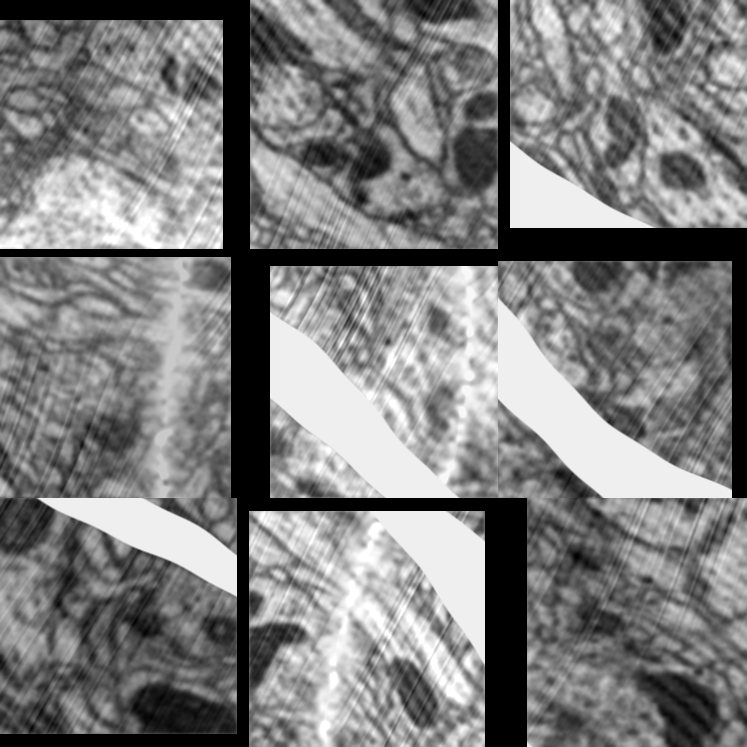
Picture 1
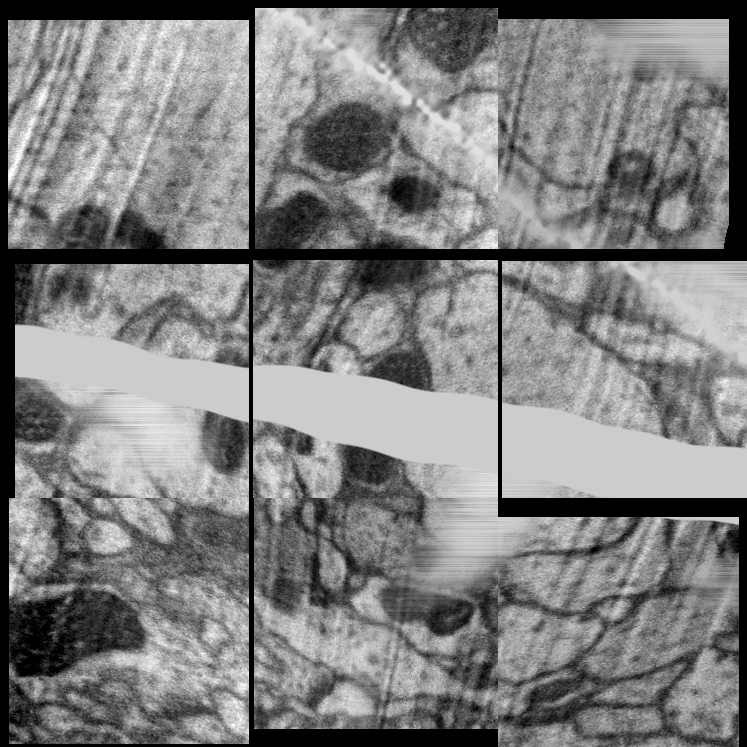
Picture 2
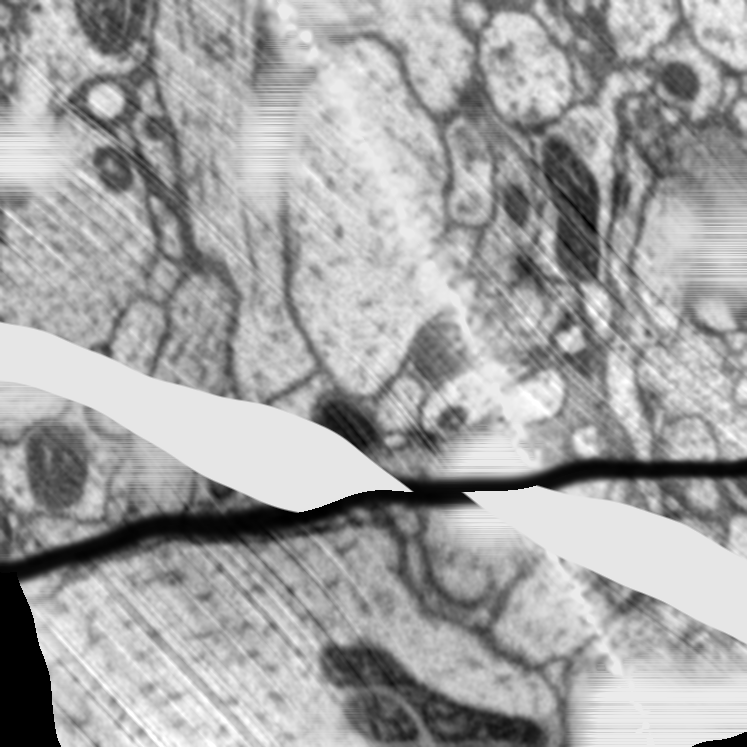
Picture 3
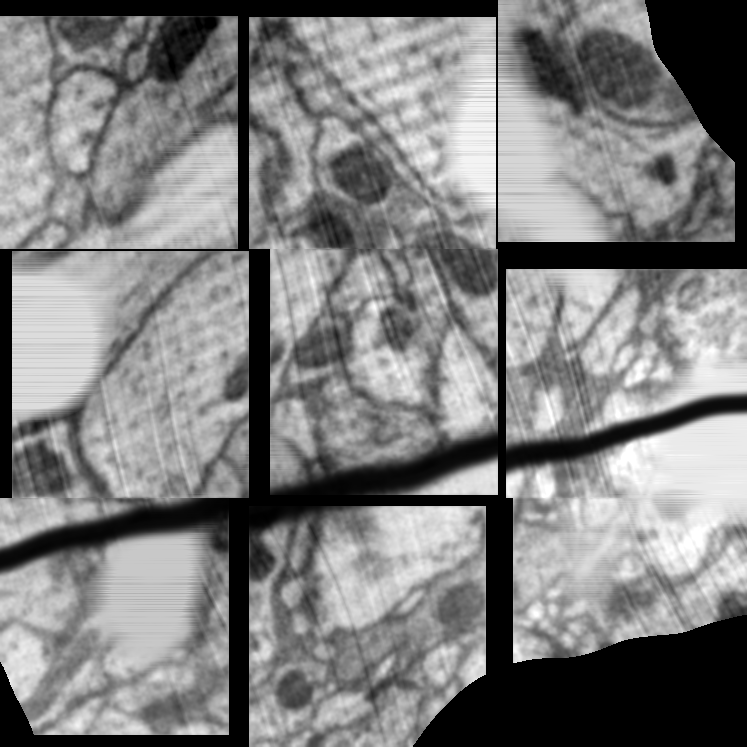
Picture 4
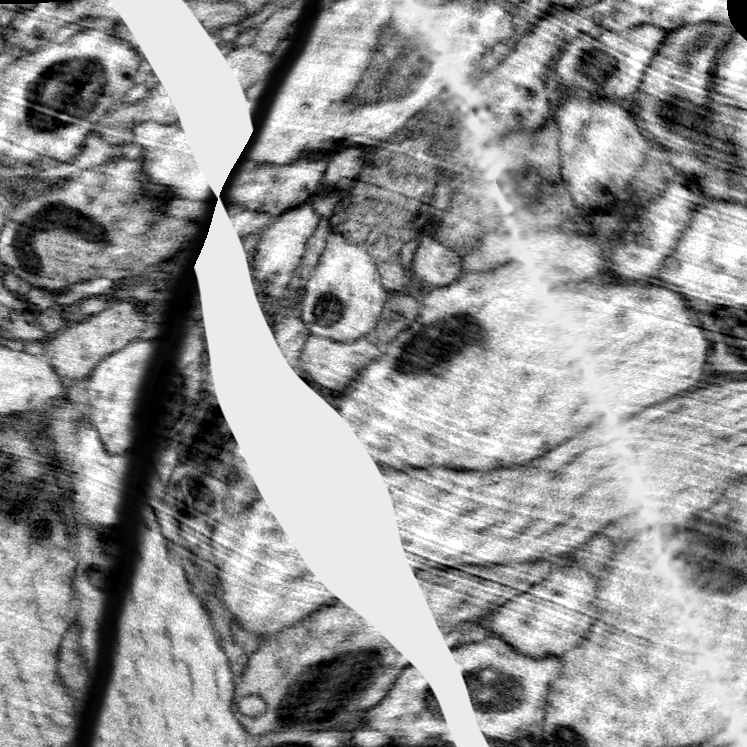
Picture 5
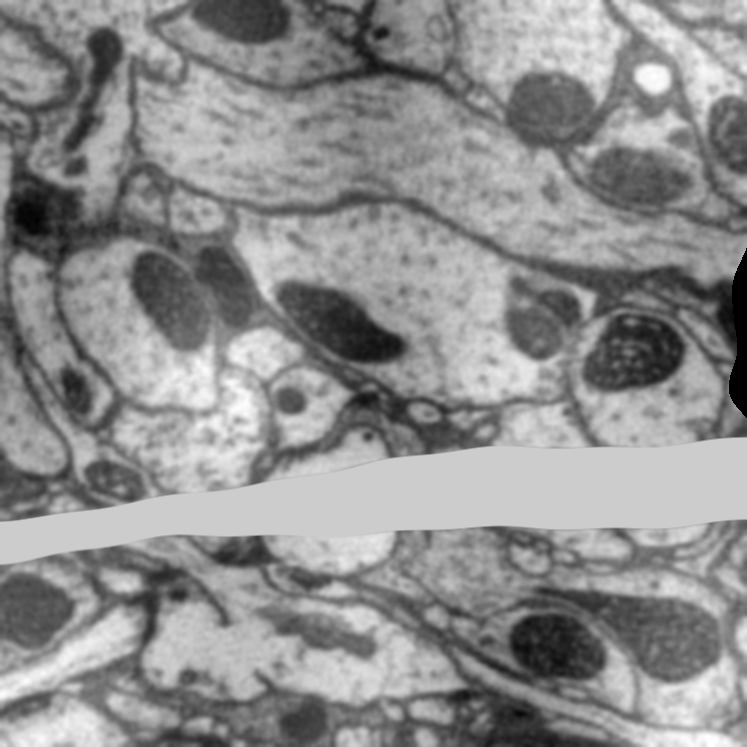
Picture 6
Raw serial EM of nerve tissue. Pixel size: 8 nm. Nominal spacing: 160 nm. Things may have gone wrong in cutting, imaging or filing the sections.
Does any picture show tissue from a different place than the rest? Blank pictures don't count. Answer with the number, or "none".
1

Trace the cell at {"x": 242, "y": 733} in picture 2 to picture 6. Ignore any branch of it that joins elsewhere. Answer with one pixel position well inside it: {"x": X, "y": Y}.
{"x": 152, "y": 715}

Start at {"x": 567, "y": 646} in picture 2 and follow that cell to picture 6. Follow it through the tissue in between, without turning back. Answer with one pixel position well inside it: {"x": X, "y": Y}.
{"x": 534, "y": 561}

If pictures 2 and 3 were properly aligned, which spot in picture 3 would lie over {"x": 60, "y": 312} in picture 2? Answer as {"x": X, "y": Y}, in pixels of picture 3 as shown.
{"x": 502, "y": 711}

